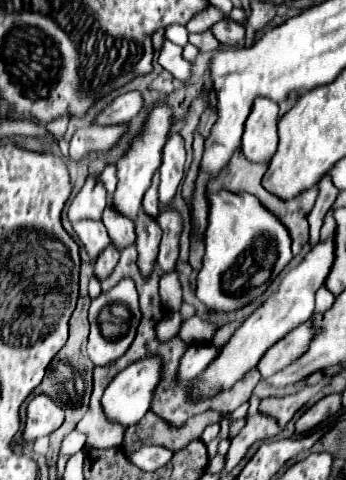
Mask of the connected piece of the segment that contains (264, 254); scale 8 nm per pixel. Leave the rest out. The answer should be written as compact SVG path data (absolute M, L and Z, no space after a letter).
M220 190L218 194L208 194L208 226L204 230L206 254L204 266L198 272L196 296L214 312L234 312L244 308L248 302L258 298L270 282L280 274L280 270L292 260L290 234L270 210L264 210L262 202L248 192L228 192Z

